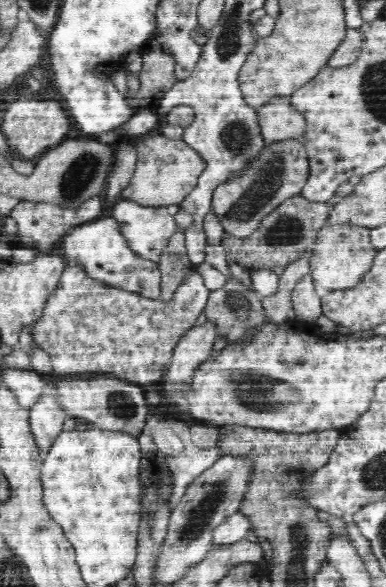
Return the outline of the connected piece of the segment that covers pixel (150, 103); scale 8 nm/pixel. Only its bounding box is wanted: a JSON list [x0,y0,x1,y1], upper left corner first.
[123,51,175,114]

